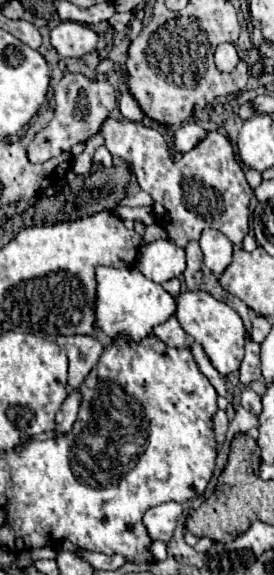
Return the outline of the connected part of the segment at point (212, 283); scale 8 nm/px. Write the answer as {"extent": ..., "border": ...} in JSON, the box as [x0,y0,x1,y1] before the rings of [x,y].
{"extent":[184,242,250,332],"border":[[[190,242],[188,248],[186,248],[186,270],[184,270],[184,280],[186,280],[188,290],[204,290],[204,292],[216,296],[218,300],[230,304],[234,310],[238,310],[238,314],[246,322],[246,332],[250,332],[248,306],[240,298],[224,292],[224,288],[220,286],[220,282],[216,280],[216,276],[210,274],[202,266],[204,266],[204,262],[202,262],[202,250],[200,250],[198,242]]]}

